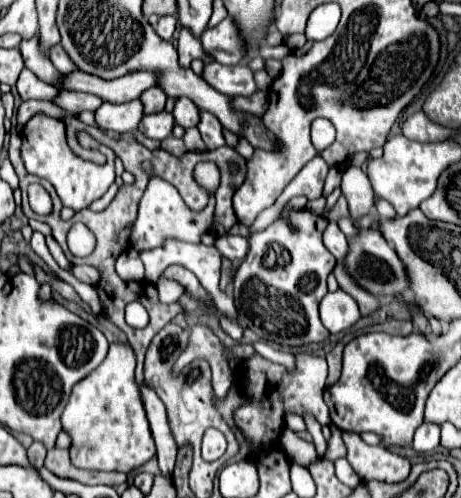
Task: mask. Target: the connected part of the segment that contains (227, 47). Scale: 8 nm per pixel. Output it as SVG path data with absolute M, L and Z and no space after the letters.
M229 16L215 28L205 30L201 44L205 52L211 54L219 64L239 64L247 56L247 42Z

